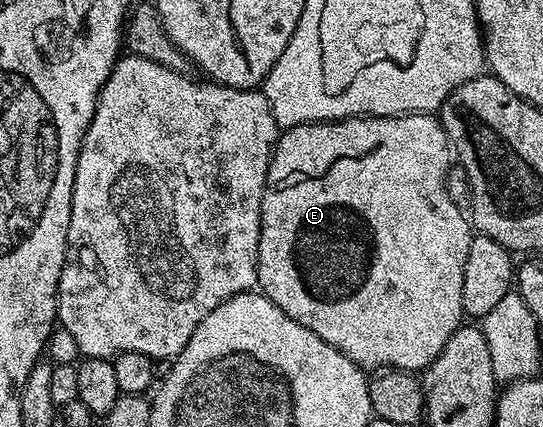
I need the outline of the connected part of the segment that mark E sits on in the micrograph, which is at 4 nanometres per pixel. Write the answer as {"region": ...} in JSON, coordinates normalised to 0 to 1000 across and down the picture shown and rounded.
{"region":[[[753,262],[750,272],[648,272],[641,281],[606,281],[595,290],[551,290],[540,300],[521,302],[508,330],[508,349],[501,356],[501,377],[494,391],[494,415],[490,417],[490,436],[483,454],[479,555],[475,557],[475,632],[471,635],[477,681],[484,684],[490,698],[497,698],[497,707],[512,714],[521,731],[534,735],[534,745],[541,745],[556,763],[564,763],[564,773],[586,782],[586,792],[593,792],[608,810],[615,810],[630,829],[637,829],[663,862],[672,867],[731,862],[737,871],[755,871],[761,876],[786,862],[792,848],[799,848],[799,838],[807,838],[814,810],[821,810],[821,801],[829,801],[836,773],[849,766],[851,752],[858,740],[855,710],[851,707],[851,660],[855,658],[858,595],[866,595],[866,567],[873,550],[873,534],[858,504],[856,489],[853,496],[832,471],[832,459],[825,452],[823,436],[818,433],[825,422],[825,391],[831,389],[832,375],[836,384],[836,356],[829,344],[829,330],[818,309],[816,295],[810,293],[808,279],[801,269],[779,262]]]}

